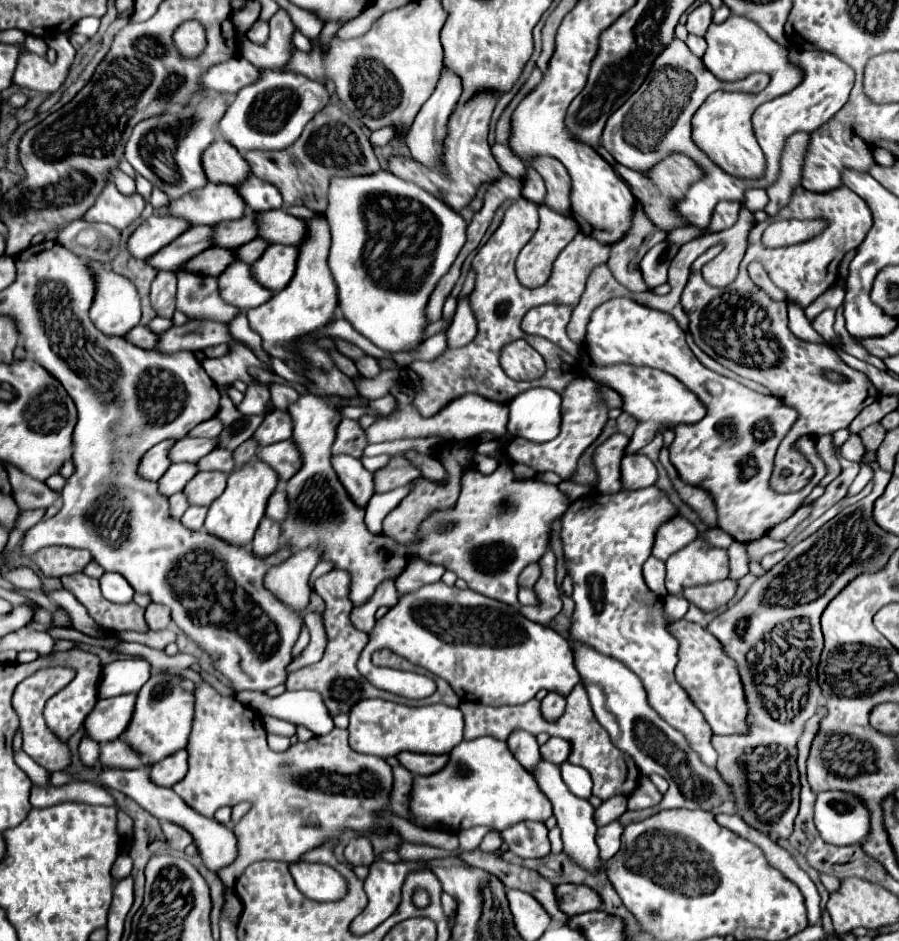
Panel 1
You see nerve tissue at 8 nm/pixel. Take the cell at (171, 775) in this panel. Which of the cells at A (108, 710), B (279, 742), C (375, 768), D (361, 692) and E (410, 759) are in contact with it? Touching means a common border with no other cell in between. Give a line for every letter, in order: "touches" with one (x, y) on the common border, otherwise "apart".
A: apart
B: apart
C: touches (187, 769)
D: apart
E: apart

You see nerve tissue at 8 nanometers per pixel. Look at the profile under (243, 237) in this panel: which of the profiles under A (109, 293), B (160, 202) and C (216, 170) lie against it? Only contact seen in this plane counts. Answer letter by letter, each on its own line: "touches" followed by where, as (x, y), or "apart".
A: apart
B: apart
C: apart

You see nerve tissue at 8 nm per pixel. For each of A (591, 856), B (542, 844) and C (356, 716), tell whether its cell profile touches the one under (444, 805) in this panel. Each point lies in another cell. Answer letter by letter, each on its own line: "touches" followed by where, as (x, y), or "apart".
A: touches (543, 793)
B: touches (521, 821)
C: touches (455, 746)

